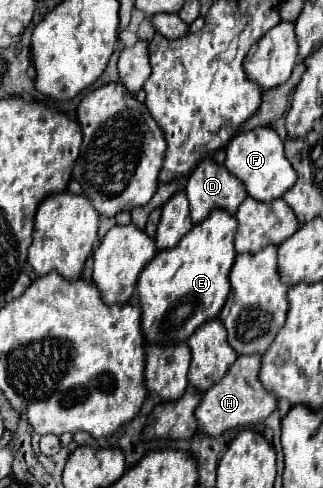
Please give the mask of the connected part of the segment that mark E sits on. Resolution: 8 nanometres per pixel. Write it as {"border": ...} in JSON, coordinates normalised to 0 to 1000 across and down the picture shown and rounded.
{"border":[[[666,428],[635,453],[604,461],[548,506],[492,514],[437,555],[424,609],[449,707],[511,707],[511,699],[567,703],[610,670],[678,645],[715,596],[709,555],[734,523],[721,506],[728,469],[728,445],[703,441],[703,432]]]}

